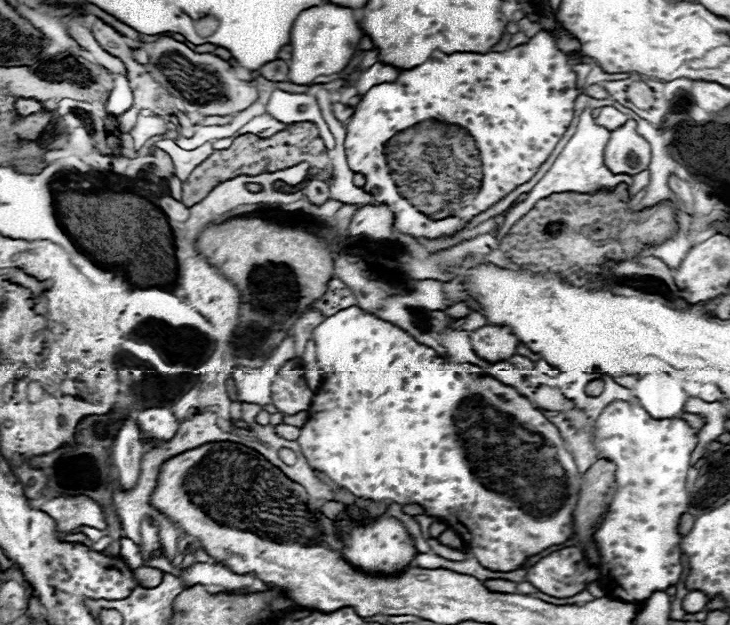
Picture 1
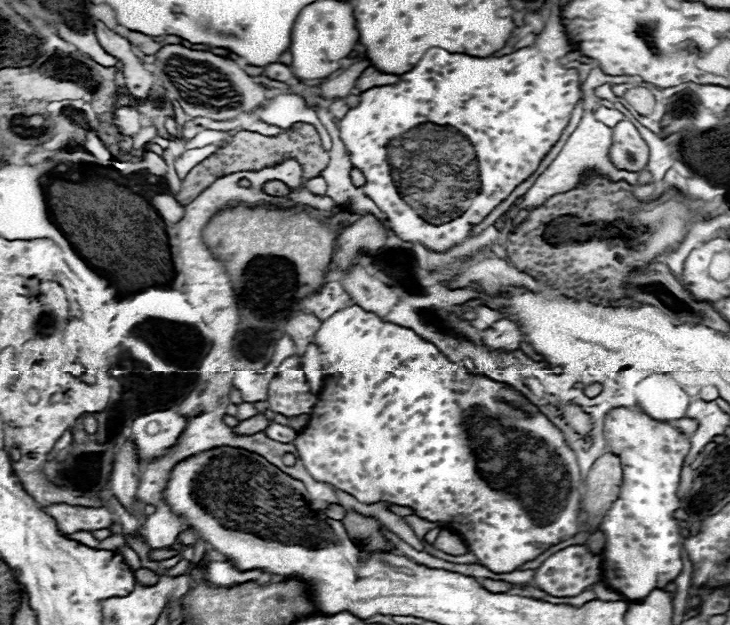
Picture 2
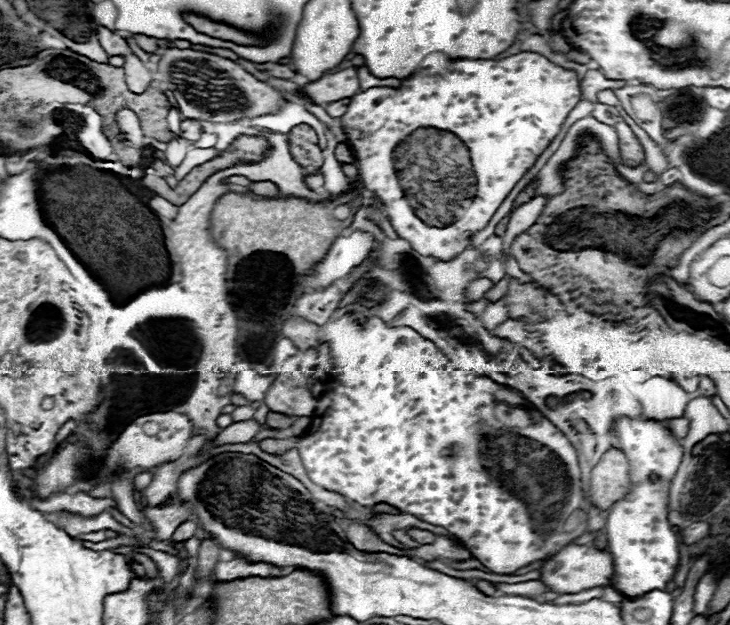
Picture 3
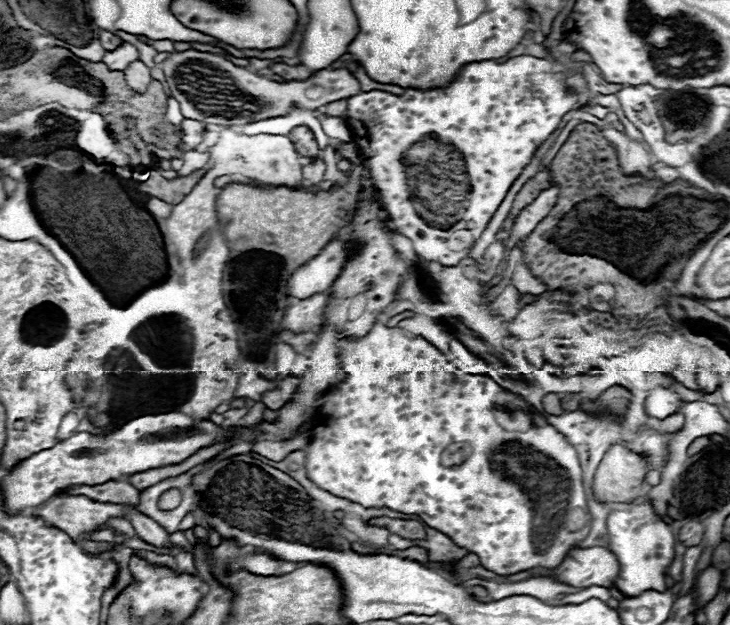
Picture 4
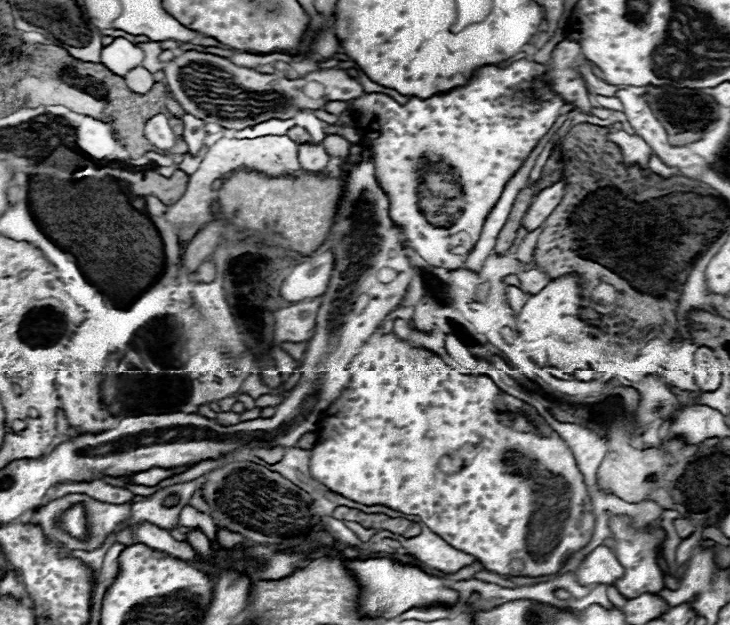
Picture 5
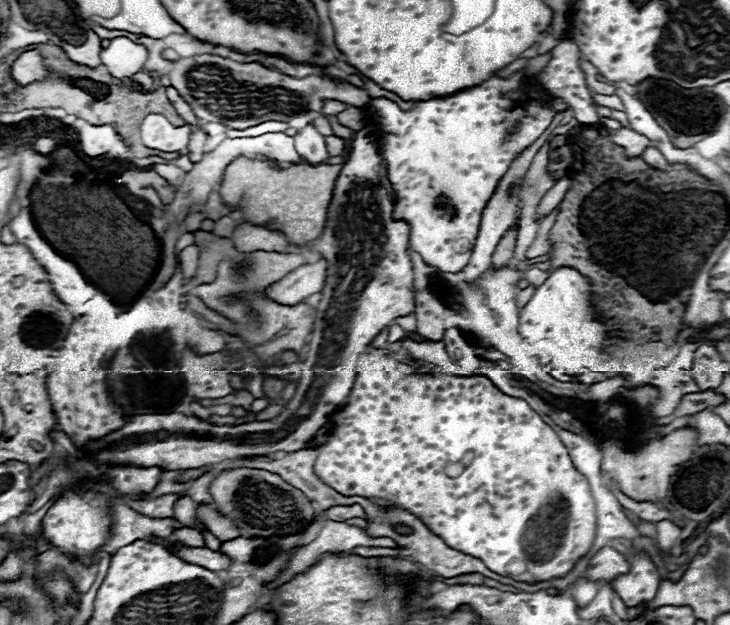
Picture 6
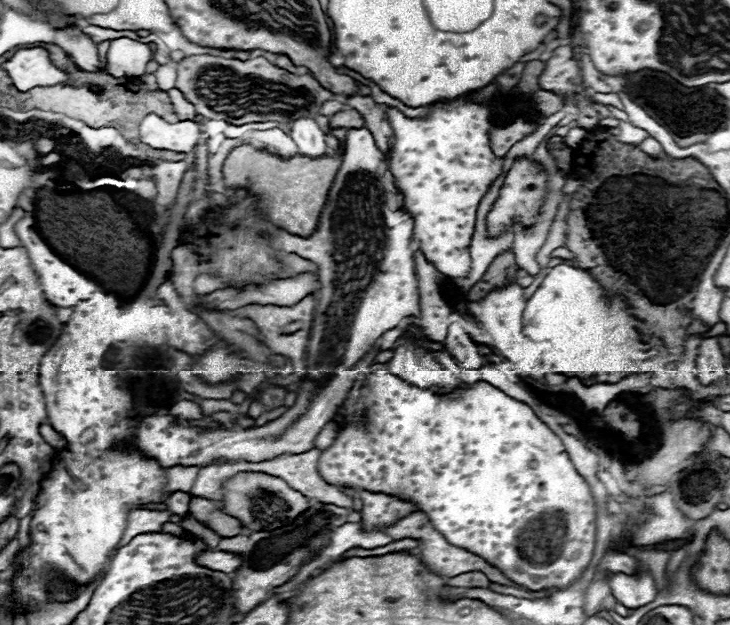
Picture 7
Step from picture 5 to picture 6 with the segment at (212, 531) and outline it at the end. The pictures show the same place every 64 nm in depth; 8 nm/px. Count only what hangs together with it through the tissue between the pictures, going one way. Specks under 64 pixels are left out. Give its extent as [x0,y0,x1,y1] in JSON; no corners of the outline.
[174,496,200,526]

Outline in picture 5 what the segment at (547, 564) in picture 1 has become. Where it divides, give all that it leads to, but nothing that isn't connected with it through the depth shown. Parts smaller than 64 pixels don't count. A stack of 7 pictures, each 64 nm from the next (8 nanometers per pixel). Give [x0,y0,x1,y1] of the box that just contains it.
[576,546,624,586]

